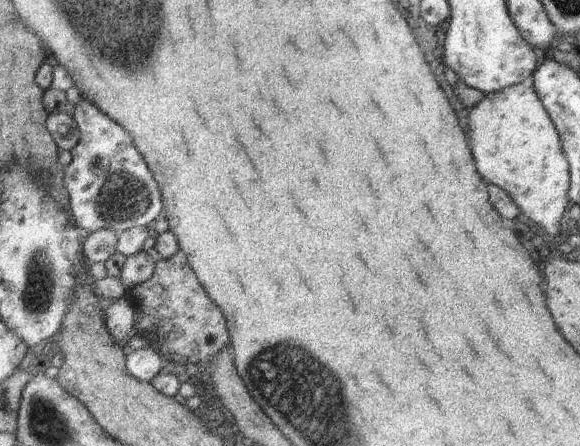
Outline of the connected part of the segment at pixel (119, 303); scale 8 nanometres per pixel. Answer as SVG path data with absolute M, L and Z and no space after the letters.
M128 297L114 301L106 311L108 330L115 337L116 342L124 344L137 324L137 310Z

